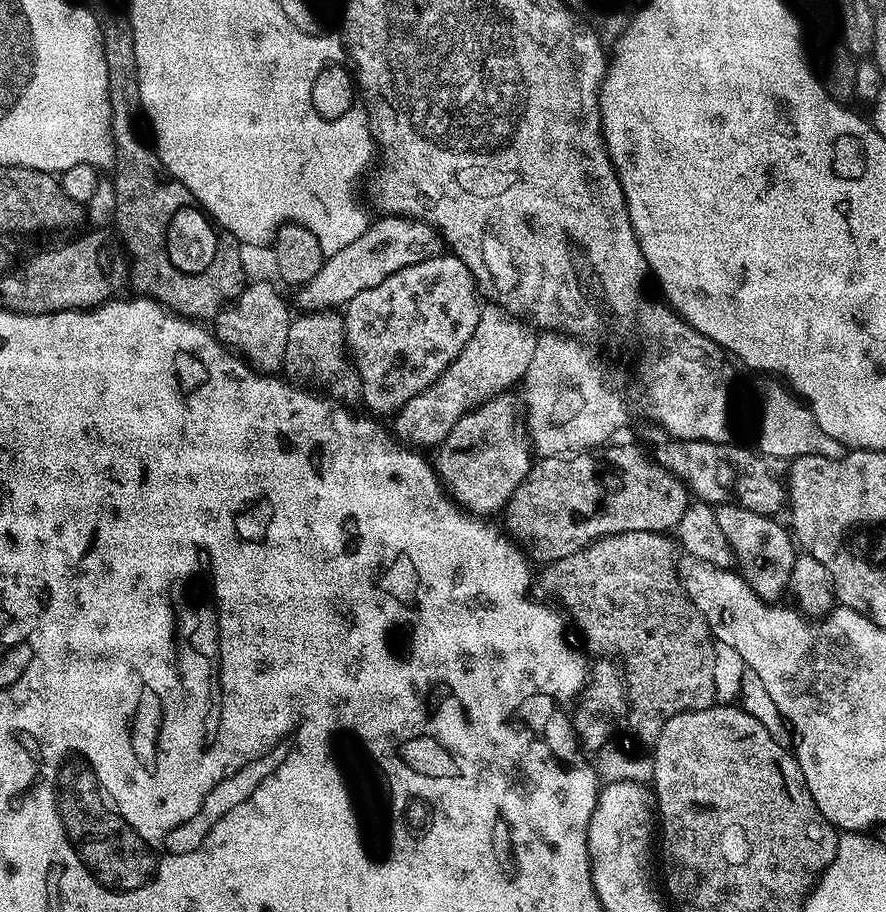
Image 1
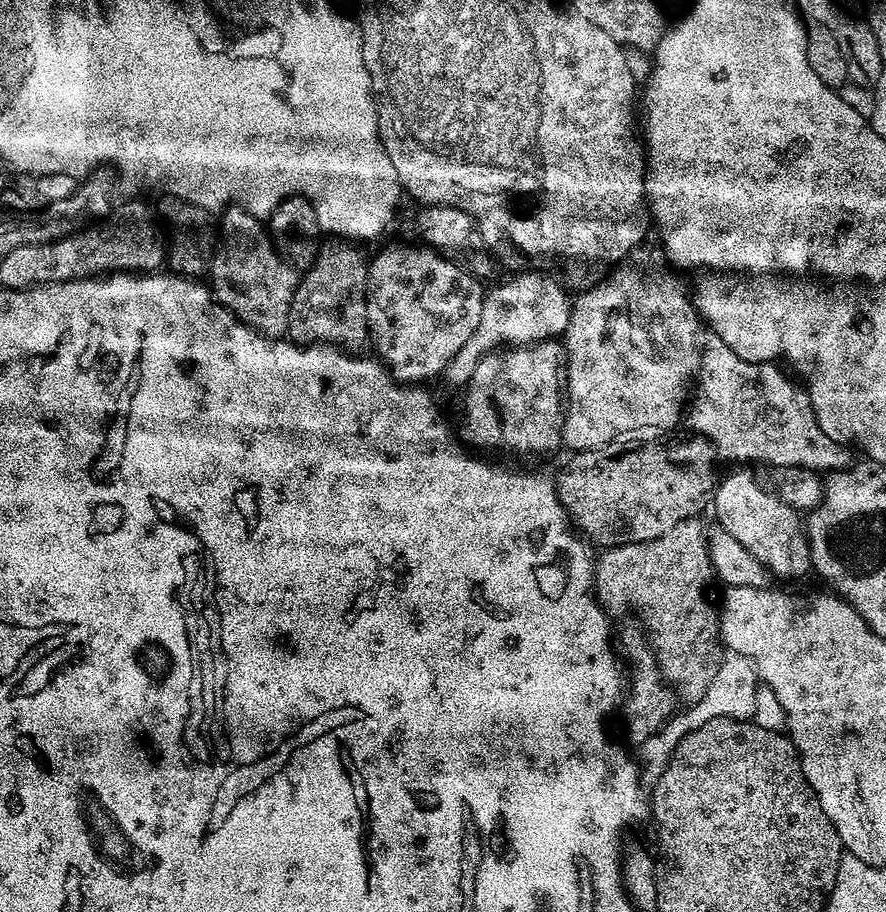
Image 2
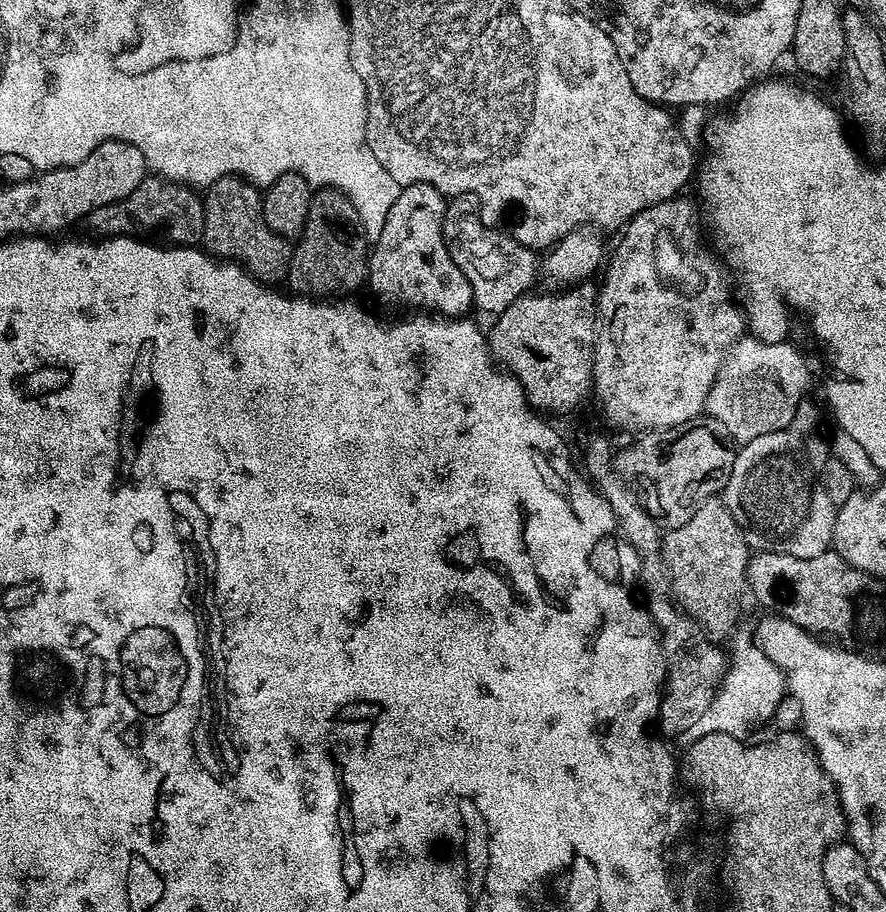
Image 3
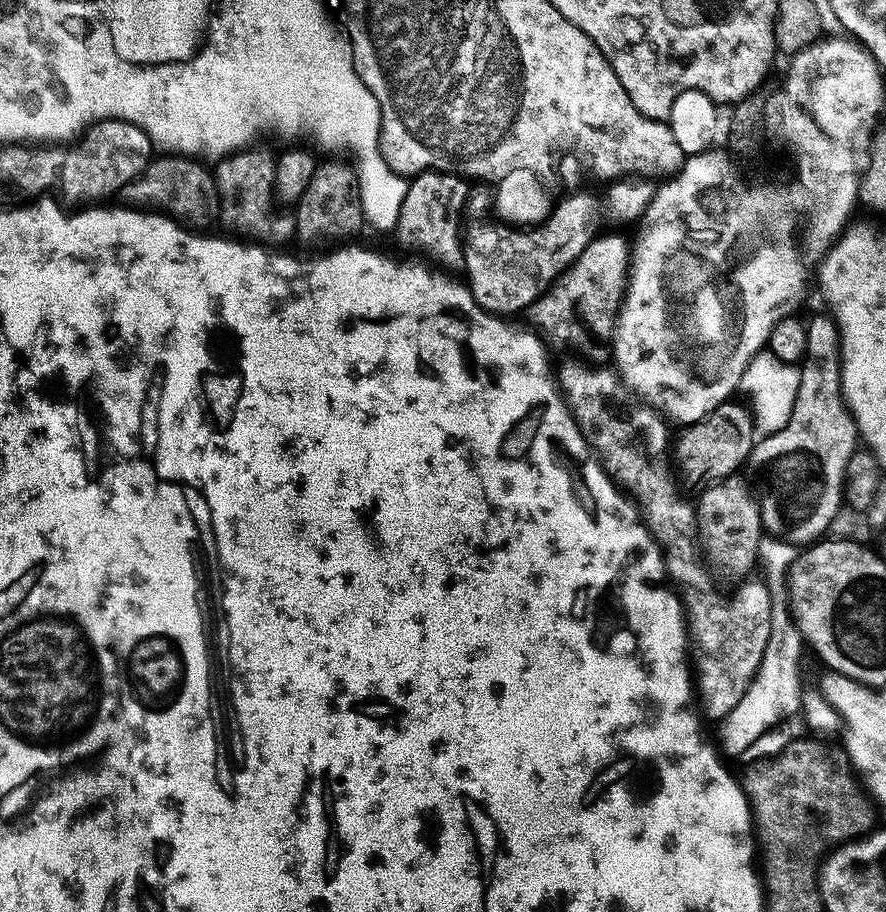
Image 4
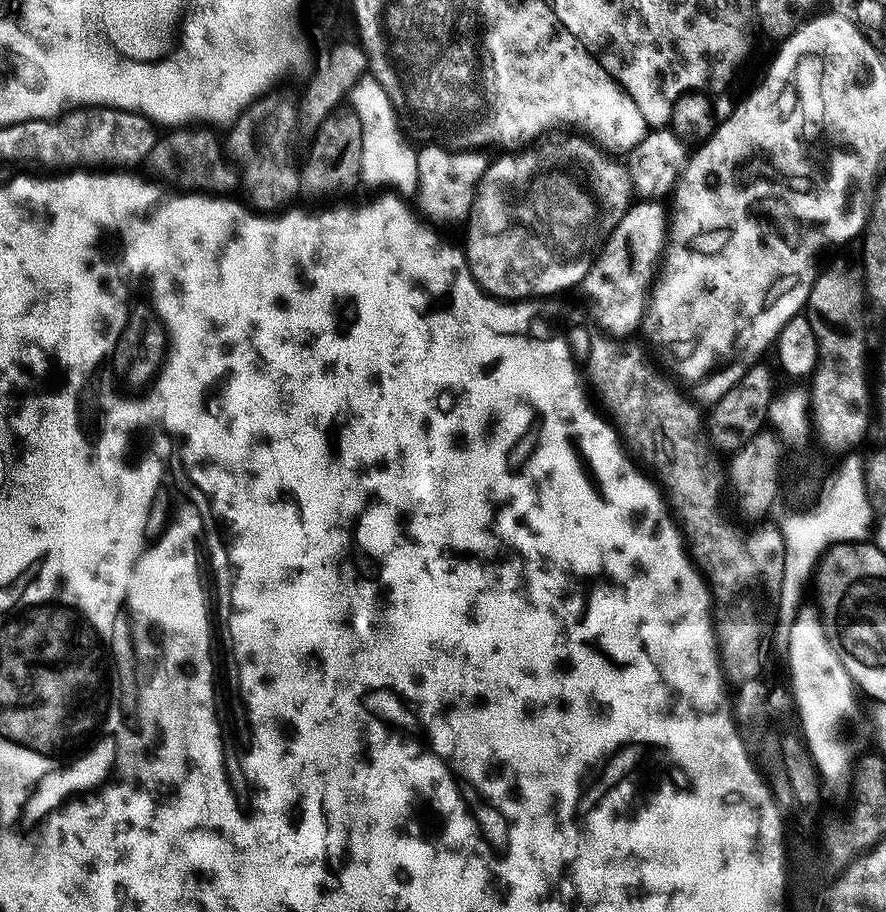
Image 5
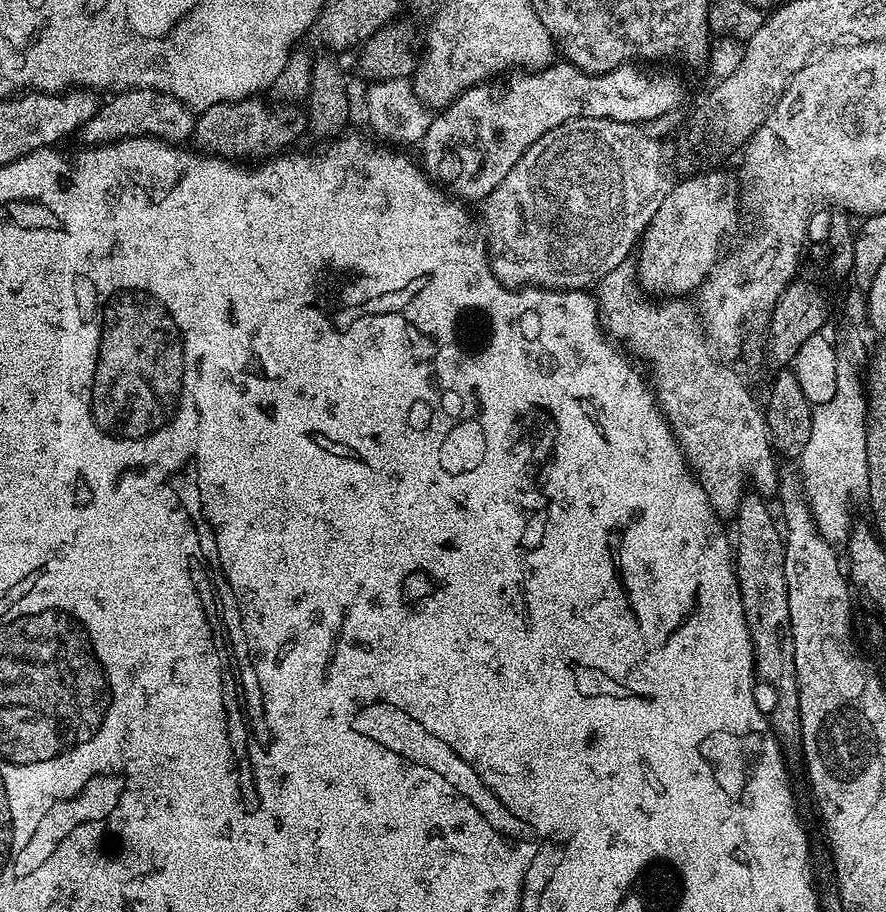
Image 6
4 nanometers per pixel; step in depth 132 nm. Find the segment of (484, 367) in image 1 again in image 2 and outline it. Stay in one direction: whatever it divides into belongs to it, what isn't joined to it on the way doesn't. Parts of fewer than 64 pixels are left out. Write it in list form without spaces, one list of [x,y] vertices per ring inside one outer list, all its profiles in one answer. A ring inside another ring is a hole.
[[[524,272],[514,277],[509,284],[489,287],[482,302],[482,322],[478,322],[478,327],[462,345],[462,350],[450,358],[442,373],[443,379],[459,386],[467,385],[480,359],[501,346],[539,344],[542,340],[563,337],[572,317],[572,302],[573,297],[568,296],[567,290],[544,272]]]

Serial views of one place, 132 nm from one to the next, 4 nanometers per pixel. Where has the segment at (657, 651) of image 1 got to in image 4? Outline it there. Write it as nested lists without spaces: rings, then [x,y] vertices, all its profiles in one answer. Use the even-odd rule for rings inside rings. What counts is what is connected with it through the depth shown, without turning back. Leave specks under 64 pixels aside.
[[[733,474],[725,480],[719,480],[717,484],[709,484],[699,493],[700,501],[695,501],[694,504],[698,548],[707,567],[717,577],[729,576],[735,582],[743,581],[749,575],[747,572],[752,567],[757,567],[759,542],[762,537],[759,505],[750,493],[749,485],[747,488],[740,478]]]

